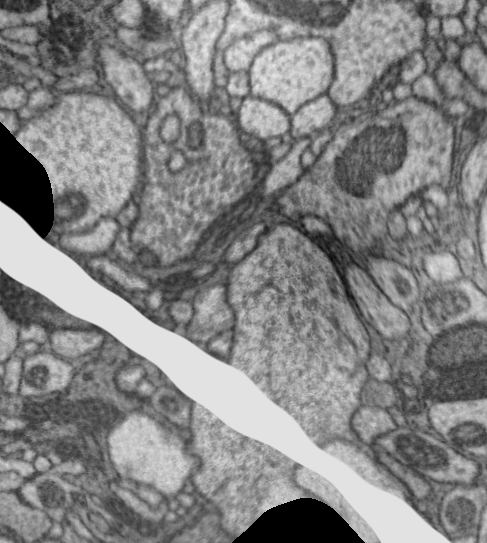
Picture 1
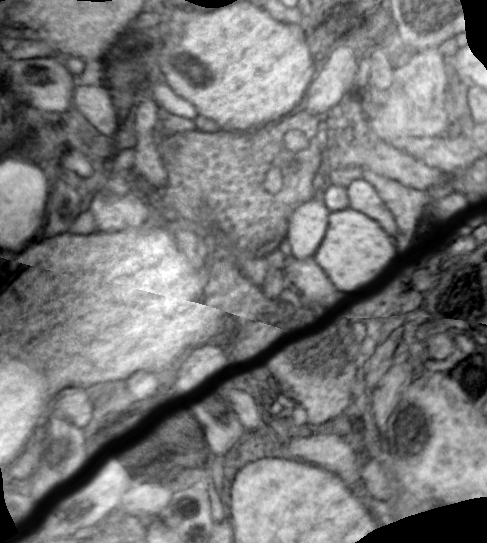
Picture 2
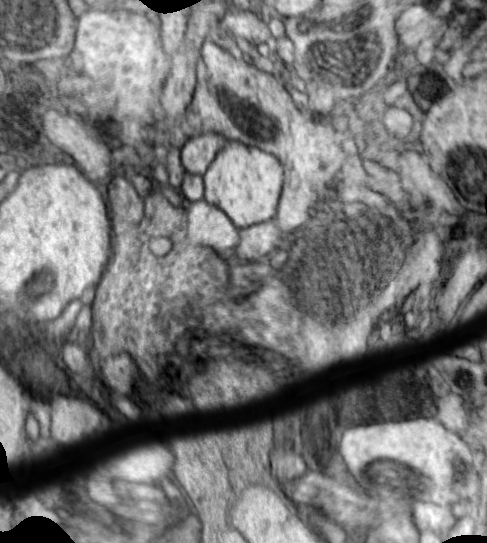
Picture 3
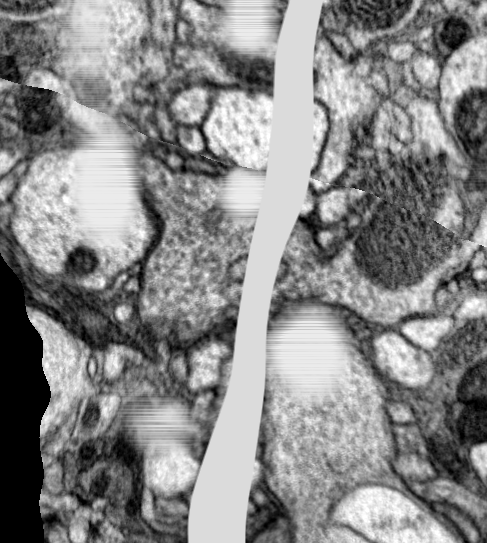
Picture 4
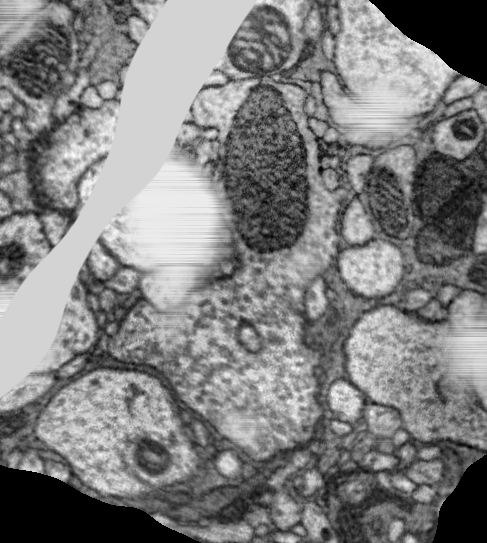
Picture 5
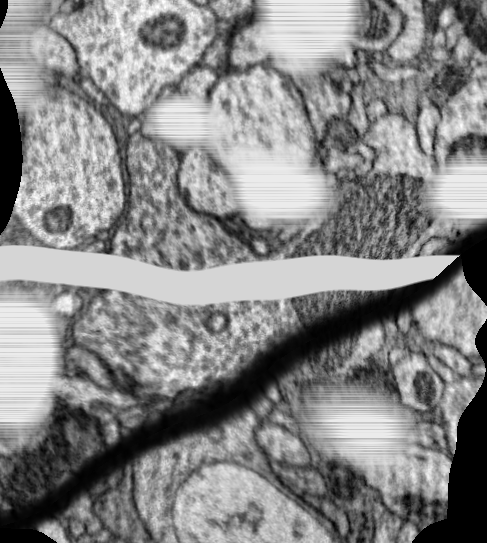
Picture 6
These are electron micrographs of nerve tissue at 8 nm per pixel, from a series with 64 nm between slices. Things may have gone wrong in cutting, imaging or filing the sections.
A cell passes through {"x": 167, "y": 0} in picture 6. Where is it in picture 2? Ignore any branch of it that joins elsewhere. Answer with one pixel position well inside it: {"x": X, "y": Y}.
{"x": 417, "y": 100}

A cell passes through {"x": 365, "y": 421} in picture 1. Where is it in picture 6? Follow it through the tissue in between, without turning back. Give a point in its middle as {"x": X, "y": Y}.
{"x": 278, "y": 445}

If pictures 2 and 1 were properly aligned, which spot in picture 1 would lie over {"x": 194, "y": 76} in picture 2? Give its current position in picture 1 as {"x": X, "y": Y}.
{"x": 76, "y": 203}

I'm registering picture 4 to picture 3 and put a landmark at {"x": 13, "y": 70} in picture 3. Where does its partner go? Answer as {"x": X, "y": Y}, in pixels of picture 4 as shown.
{"x": 15, "y": 31}

